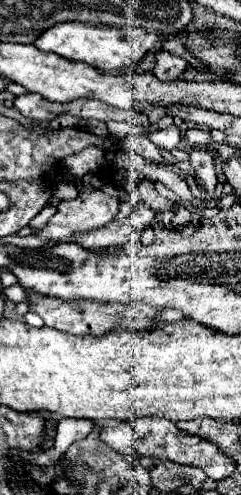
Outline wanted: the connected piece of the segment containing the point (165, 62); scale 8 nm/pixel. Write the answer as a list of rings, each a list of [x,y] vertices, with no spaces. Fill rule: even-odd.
[[[159,52],[157,54],[157,64],[155,64],[155,76],[163,82],[175,82],[179,80],[191,64],[179,56],[173,56],[169,52]]]

